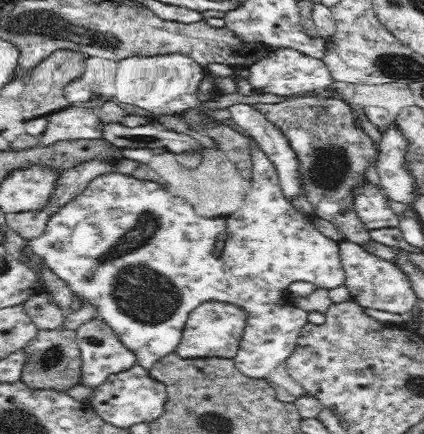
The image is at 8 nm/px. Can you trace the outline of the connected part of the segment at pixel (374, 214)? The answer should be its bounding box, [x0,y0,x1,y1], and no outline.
[355,184,397,230]

